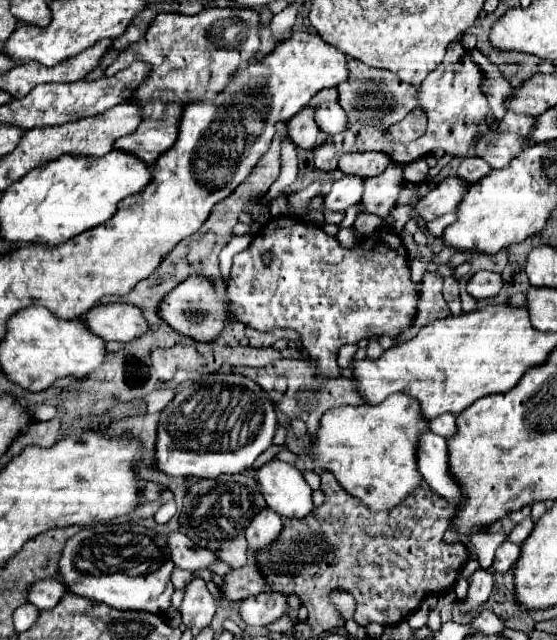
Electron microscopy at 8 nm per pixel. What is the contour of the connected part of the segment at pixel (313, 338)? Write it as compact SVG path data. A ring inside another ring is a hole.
M281 215L281 217L273 217L271 223L267 223L253 239L253 243L237 253L233 257L233 269L231 269L231 285L227 289L229 295L229 303L231 303L231 315L237 317L241 323L257 329L257 331L273 331L273 329L291 329L301 337L303 349L307 351L309 359L315 363L317 367L317 375L315 375L315 383L321 387L325 387L325 383L341 377L341 367L337 363L337 353L343 345L351 345L351 343L359 343L361 339L369 339L369 337L381 337L381 335L389 335L389 337L399 337L403 329L409 329L415 313L417 313L417 301L419 301L419 291L417 291L417 283L411 279L411 269L409 269L409 261L407 261L407 251L403 245L397 247L397 235L393 235L387 229L379 229L377 233L361 239L361 245L353 247L353 249L345 249L337 237L327 235L321 227L307 223L307 221L299 221L297 217L289 217L289 215ZM271 255L271 263L265 263L265 257Z

